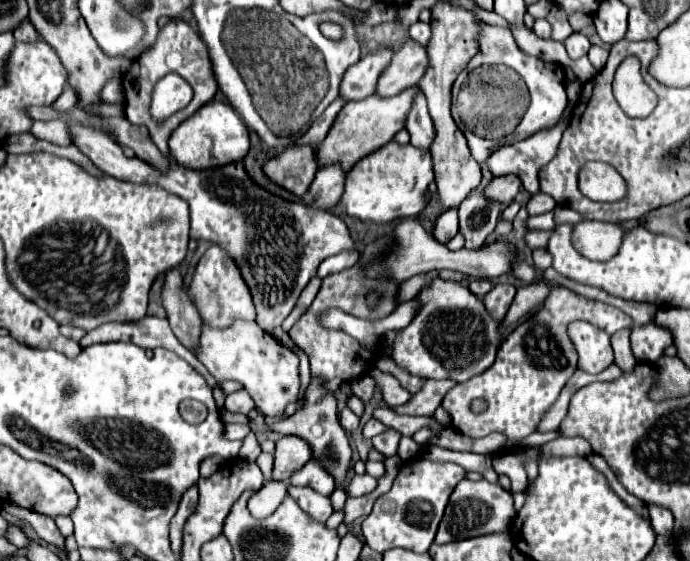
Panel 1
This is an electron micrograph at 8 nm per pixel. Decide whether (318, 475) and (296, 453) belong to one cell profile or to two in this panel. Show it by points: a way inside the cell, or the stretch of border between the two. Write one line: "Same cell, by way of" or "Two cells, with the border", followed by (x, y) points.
Two cells, with the border (289, 483), (292, 474), (300, 470), (300, 468), (302, 468), (304, 464), (307, 464), (310, 460), (313, 459)

